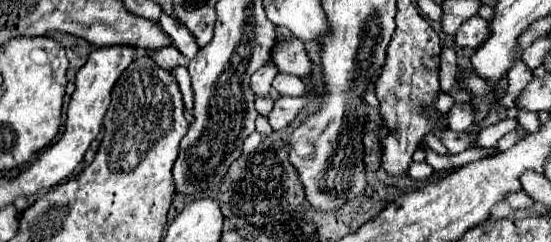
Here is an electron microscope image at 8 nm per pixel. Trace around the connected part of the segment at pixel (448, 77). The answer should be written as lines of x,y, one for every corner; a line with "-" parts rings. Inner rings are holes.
445,47
441,53
441,69
439,69
439,77
441,77
441,91
443,93
451,93
453,85
455,85
455,75
457,75
457,65
455,65
455,49
453,47

